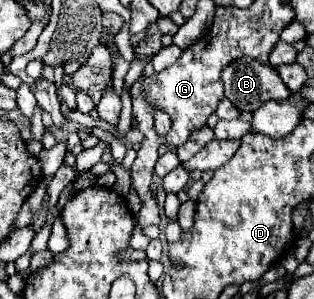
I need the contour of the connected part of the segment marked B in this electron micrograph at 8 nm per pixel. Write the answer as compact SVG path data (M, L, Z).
M251 57L231 61L221 73L225 97L239 111L255 111L269 99L287 99L291 91L283 85L275 67L263 65Z

